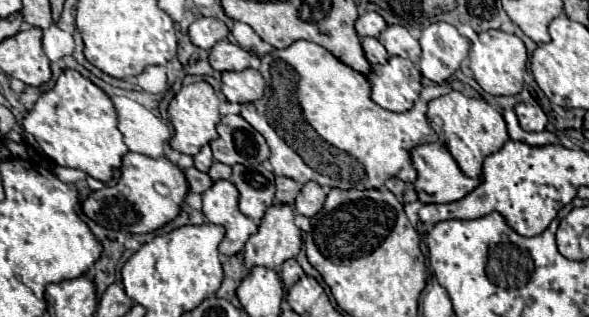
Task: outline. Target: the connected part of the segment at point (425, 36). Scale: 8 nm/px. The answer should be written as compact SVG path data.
M447 22L427 26L419 38L419 44L423 50L419 70L425 78L437 84L443 84L461 66L471 46L471 42Z

